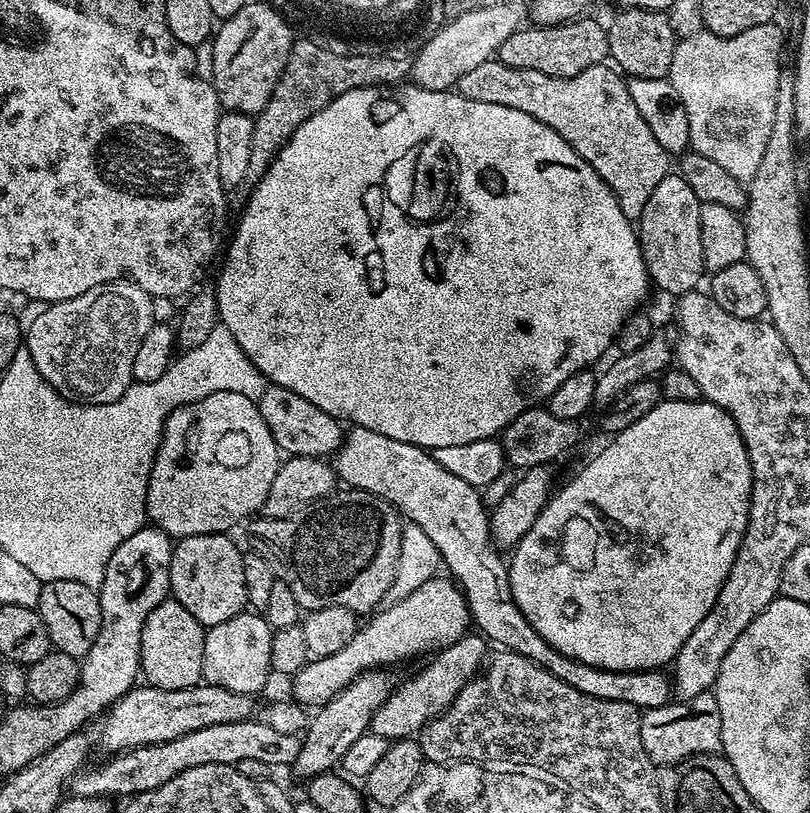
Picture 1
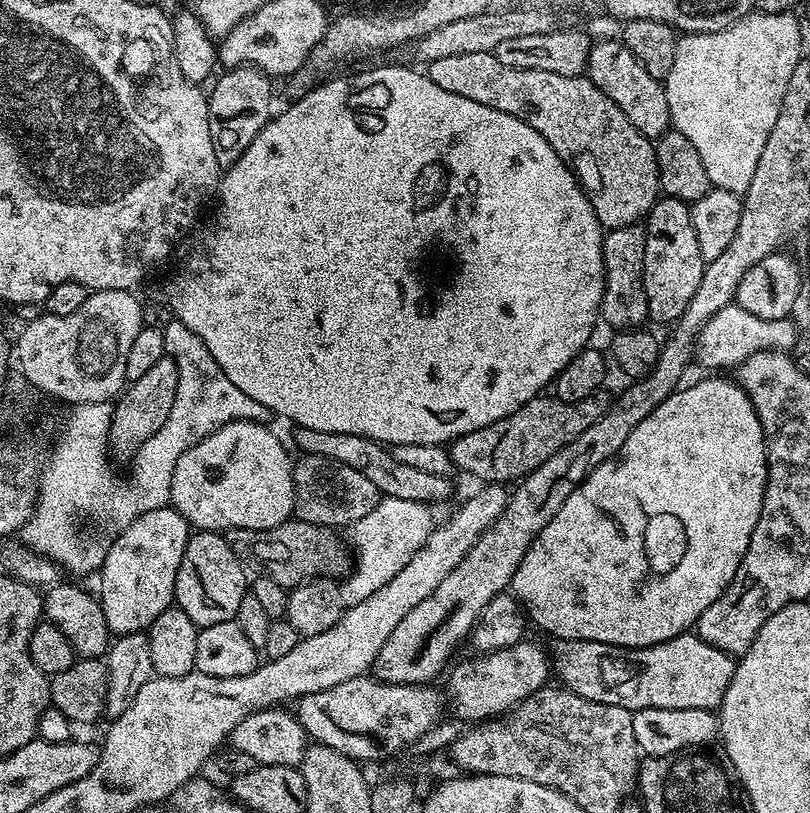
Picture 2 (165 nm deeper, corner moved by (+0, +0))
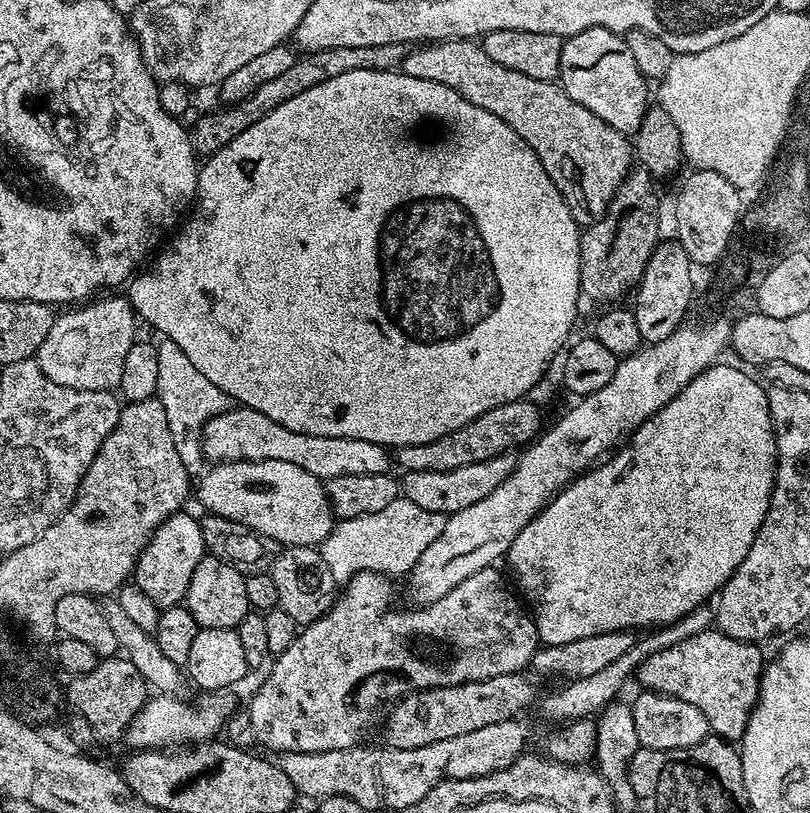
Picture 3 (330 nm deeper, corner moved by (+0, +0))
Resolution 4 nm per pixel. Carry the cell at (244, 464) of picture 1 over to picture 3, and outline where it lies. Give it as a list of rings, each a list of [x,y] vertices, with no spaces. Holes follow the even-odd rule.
[[[226,460],[211,465],[212,469],[200,480],[200,504],[205,513],[238,522],[241,529],[255,532],[257,536],[274,538],[282,546],[306,548],[319,546],[334,527],[332,507],[324,493],[324,481],[314,474],[294,466],[294,462],[273,460]]]

